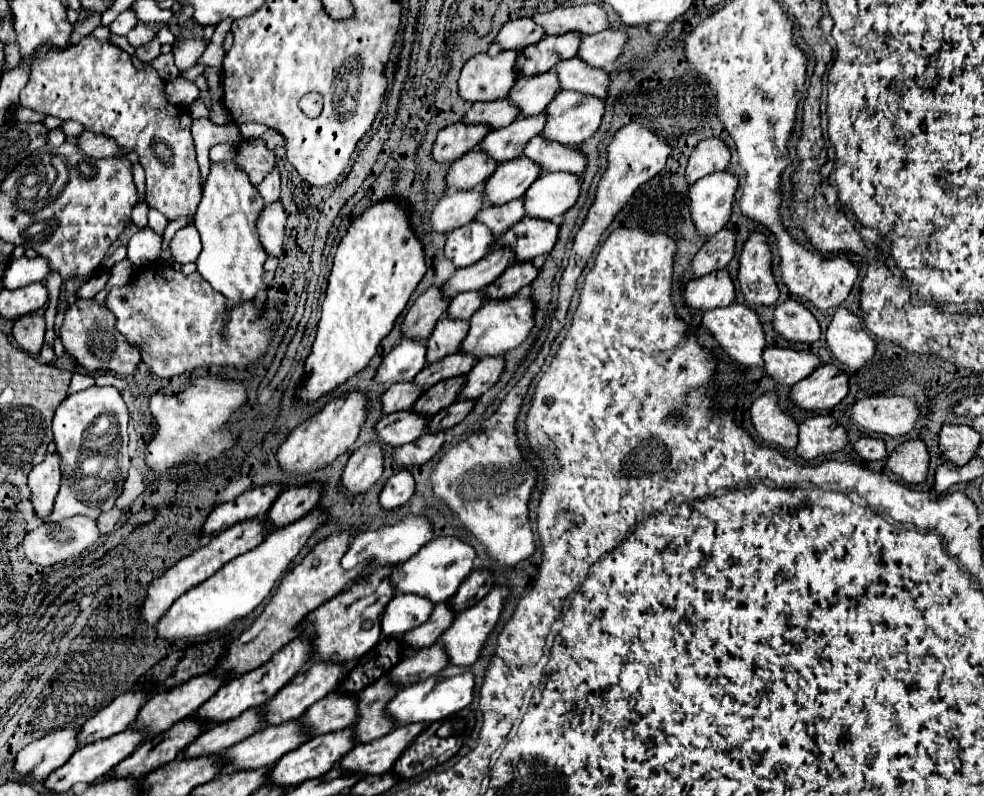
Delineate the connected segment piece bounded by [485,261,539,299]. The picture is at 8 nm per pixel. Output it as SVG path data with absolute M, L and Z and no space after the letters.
M517 261L485 289L485 295L487 299L505 299L517 295L525 285L531 285L537 275L539 269L533 265L533 261Z

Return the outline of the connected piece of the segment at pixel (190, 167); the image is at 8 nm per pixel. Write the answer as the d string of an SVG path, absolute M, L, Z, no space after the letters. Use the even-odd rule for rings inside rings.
M83 37L77 45L65 51L49 51L29 65L29 81L23 87L21 105L45 115L59 117L63 121L79 121L85 129L111 135L121 149L135 151L139 163L147 173L147 205L161 211L169 221L179 217L193 217L201 201L201 175L195 159L195 147L191 137L191 117L183 107L175 107L163 97L163 79L155 69L137 71L131 63L131 55L111 41L99 41L95 37Z

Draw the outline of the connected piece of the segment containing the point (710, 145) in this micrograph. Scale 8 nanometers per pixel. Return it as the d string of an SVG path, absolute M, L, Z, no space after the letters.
M715 137L701 141L689 157L689 165L687 165L689 183L695 183L697 179L711 175L715 171L727 169L729 161L731 161L731 149L725 141Z

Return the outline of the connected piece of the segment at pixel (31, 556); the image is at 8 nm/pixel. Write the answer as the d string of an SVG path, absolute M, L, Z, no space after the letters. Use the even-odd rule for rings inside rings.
M71 517L61 523L43 523L35 531L27 533L23 547L25 547L25 555L31 563L37 563L41 567L49 567L49 565L57 565L67 559L79 559L99 537L101 537L101 533L99 533L97 523L93 519Z

